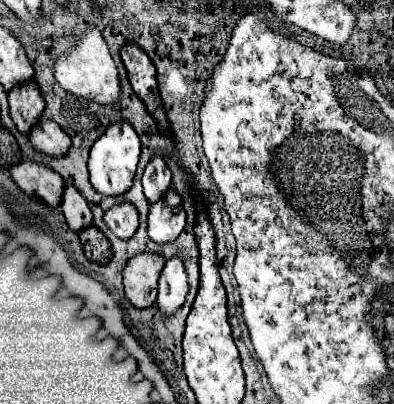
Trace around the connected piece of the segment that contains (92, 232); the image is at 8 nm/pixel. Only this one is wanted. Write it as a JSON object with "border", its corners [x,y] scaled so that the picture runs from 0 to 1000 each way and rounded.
{"border":[[[239,557],[228,567],[203,572],[203,601],[213,616],[213,631],[254,656],[269,656],[284,641],[284,611],[264,577],[254,577]]]}

